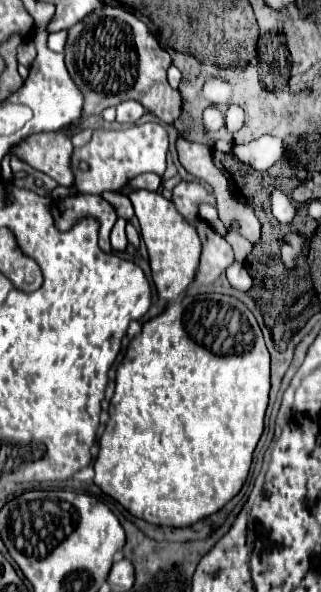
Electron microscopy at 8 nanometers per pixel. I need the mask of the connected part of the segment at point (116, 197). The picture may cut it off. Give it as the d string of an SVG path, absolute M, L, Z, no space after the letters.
M105 191L103 197L107 201L111 201L111 205L117 209L119 217L123 217L123 219L131 219L133 217L133 205L131 205L129 197L125 197L121 193L115 193L115 191Z

